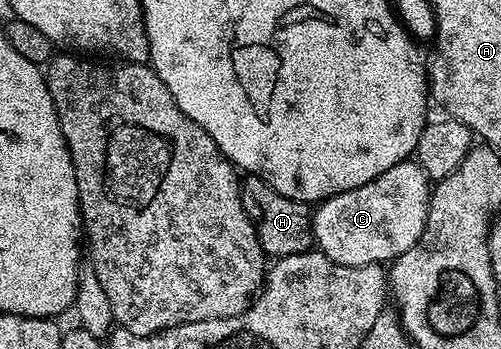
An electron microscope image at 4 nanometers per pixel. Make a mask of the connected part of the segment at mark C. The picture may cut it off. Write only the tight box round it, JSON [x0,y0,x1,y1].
[312,160,430,266]

